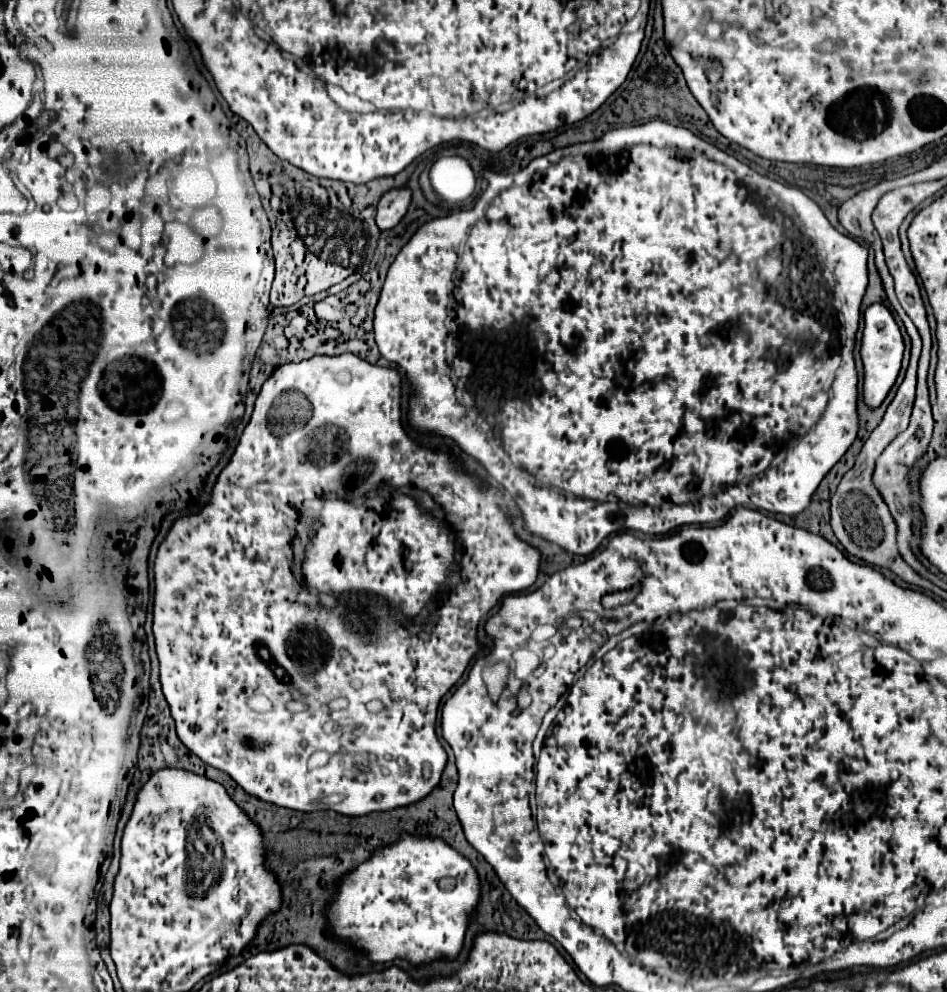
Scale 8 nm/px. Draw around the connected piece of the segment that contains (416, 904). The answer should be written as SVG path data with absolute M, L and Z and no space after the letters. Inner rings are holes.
M402 834L400 842L390 846L390 848L384 848L384 850L378 850L374 852L374 856L366 862L366 864L360 864L356 868L356 872L352 872L350 876L346 876L338 888L338 892L334 894L334 898L330 898L330 906L328 906L328 922L330 922L330 930L334 934L338 934L340 938L344 940L350 940L356 948L364 950L368 954L370 960L374 962L390 962L394 958L406 958L410 960L412 964L424 964L424 962L432 962L436 958L454 958L460 948L462 948L462 942L464 942L464 932L466 932L466 926L468 926L468 914L476 908L480 900L480 882L478 882L478 876L476 876L476 870L472 868L472 864L462 856L458 854L456 850L452 850L446 842L442 840L430 840L430 838L414 838L414 836L408 836L408 834Z

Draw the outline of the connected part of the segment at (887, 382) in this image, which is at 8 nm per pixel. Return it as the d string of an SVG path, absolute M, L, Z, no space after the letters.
M884 304L868 306L864 312L864 332L862 332L860 354L864 362L864 400L872 408L880 406L886 394L890 392L890 388L894 386L902 364L902 352L904 352L904 342L892 312Z

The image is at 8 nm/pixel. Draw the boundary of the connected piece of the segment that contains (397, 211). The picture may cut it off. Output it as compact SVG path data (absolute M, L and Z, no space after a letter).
M406 186L388 190L378 202L378 214L376 214L378 228L380 230L394 228L402 220L402 216L408 212L410 200L412 200L412 192Z

